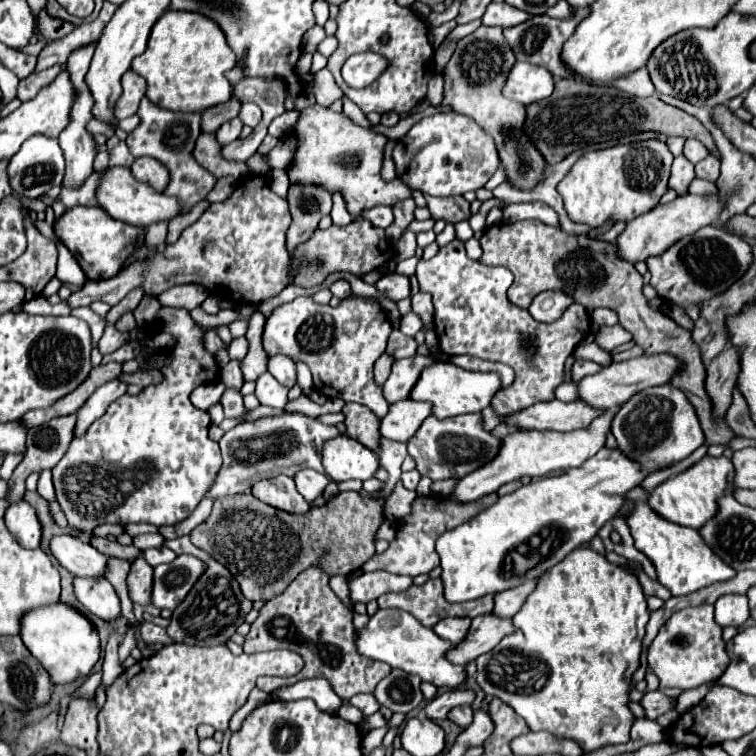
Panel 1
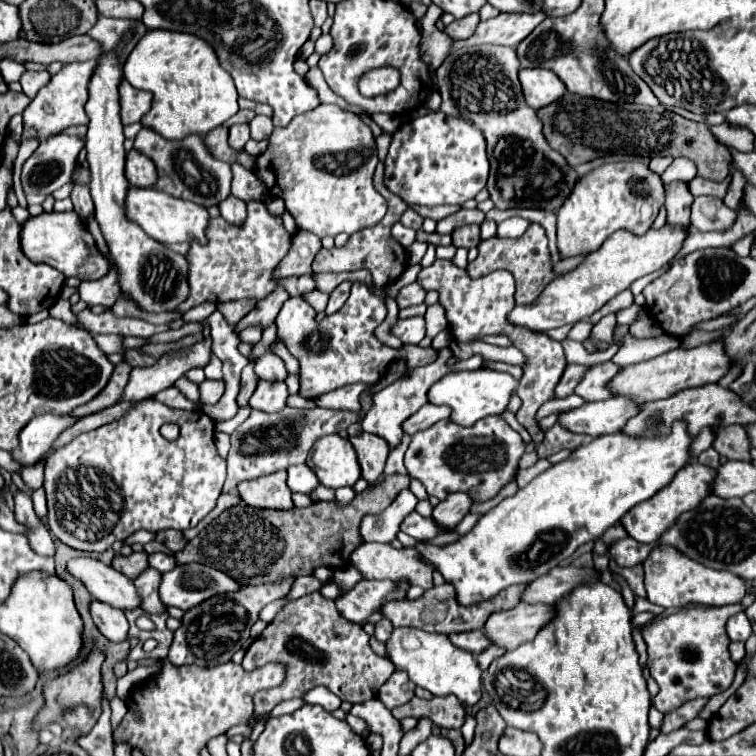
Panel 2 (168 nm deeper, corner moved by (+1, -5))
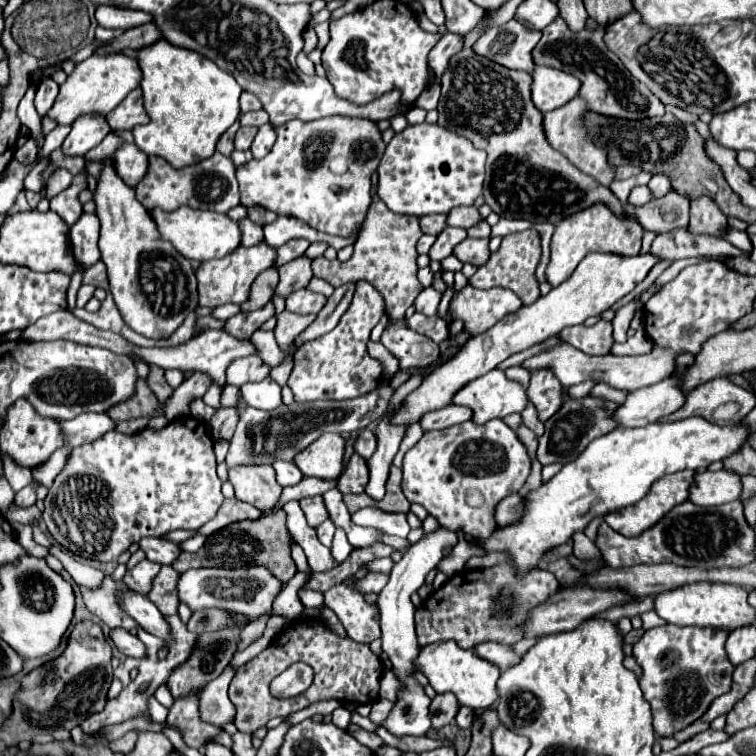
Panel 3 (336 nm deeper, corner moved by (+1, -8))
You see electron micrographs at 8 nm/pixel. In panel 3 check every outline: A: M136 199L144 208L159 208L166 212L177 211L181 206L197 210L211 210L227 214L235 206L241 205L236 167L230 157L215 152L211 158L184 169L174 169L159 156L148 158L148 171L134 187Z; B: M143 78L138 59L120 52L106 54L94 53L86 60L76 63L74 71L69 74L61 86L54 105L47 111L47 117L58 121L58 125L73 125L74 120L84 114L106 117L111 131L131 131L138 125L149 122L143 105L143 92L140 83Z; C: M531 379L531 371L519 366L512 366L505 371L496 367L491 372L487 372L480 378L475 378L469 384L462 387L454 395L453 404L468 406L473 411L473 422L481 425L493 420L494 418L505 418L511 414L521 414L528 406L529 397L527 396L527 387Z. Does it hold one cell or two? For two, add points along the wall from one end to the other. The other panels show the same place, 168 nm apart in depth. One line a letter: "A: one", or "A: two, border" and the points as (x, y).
A: one
B: two, border (138, 87), (121, 102), (104, 116)
C: two, border (505, 371), (509, 378), (516, 379), (526, 387)

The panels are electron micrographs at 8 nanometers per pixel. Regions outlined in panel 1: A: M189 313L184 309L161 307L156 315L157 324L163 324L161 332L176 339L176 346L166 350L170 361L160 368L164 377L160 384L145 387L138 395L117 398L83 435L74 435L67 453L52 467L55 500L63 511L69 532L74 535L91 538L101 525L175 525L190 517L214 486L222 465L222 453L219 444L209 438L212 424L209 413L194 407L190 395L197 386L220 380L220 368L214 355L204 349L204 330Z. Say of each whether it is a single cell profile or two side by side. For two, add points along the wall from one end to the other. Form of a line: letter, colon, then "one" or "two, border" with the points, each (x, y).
A: one

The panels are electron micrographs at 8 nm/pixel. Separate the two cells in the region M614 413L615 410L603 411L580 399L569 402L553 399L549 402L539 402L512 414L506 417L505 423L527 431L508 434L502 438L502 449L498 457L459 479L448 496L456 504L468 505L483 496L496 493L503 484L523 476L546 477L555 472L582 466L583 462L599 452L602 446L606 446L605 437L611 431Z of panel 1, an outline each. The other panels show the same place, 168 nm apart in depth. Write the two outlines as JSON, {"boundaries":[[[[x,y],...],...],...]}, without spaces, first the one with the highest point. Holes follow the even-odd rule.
{"boundaries":[[[[553,399],[512,414],[506,417],[505,423],[528,431],[572,432],[589,428],[592,420],[602,412],[603,410],[584,400],[561,402],[559,399]]],[[[615,410],[603,411],[599,417],[592,420],[589,428],[572,430],[572,432],[524,431],[506,435],[502,438],[502,449],[492,462],[478,470],[471,471],[466,477],[459,479],[453,491],[448,496],[460,505],[476,502],[496,493],[498,488],[521,477],[546,477],[555,472],[566,471],[569,468],[582,466],[583,462],[594,456],[605,445],[605,437],[611,431],[612,418]]]]}

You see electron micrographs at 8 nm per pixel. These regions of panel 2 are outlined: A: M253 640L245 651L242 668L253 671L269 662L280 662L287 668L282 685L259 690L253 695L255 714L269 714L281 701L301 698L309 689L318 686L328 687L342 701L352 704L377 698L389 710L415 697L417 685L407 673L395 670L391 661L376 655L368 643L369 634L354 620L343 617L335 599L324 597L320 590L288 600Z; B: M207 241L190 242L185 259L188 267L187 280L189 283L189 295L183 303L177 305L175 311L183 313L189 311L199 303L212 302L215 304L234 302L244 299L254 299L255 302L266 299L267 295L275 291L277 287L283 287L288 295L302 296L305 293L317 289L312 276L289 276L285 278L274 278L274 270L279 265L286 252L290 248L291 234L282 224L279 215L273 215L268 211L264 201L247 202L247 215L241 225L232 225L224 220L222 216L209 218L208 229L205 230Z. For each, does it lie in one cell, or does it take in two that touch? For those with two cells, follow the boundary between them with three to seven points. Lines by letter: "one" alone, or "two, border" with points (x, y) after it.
A: two, border (395, 670), (379, 687), (376, 694), (377, 697)
B: one

